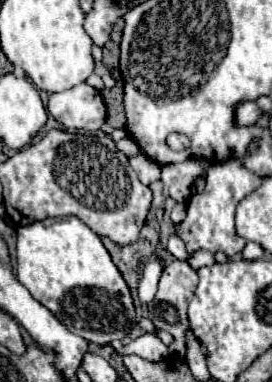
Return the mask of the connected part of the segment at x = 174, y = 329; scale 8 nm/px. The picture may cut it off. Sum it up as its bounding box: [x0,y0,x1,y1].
[148,260,198,358]

